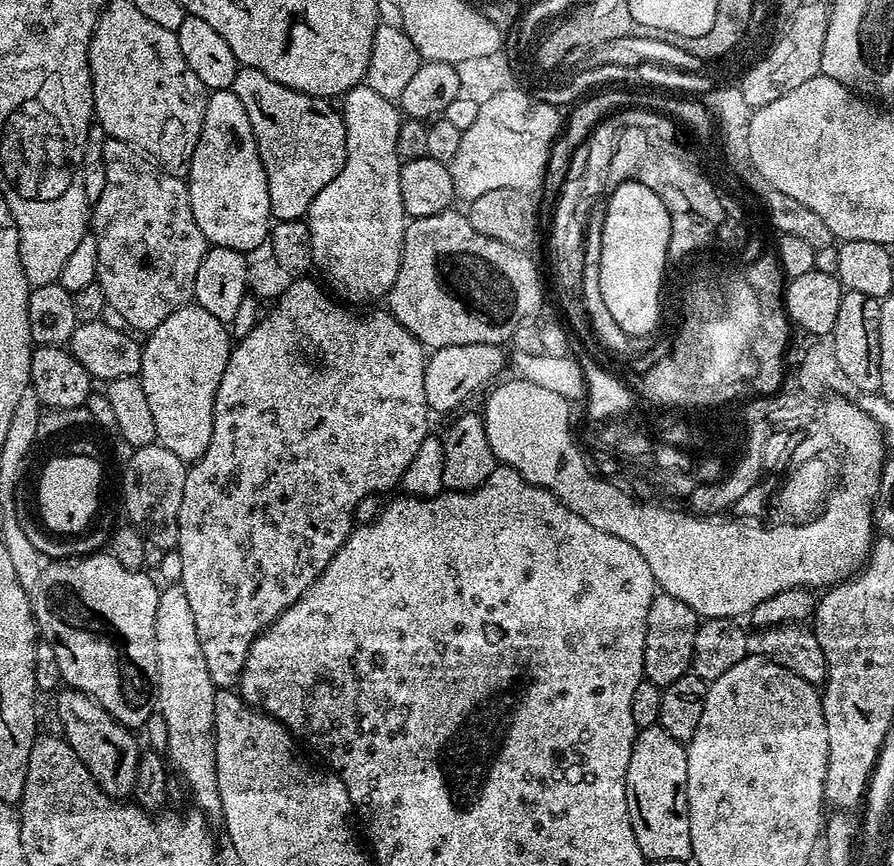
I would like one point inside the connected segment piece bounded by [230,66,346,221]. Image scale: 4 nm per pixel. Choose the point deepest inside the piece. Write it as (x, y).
(302, 141)

